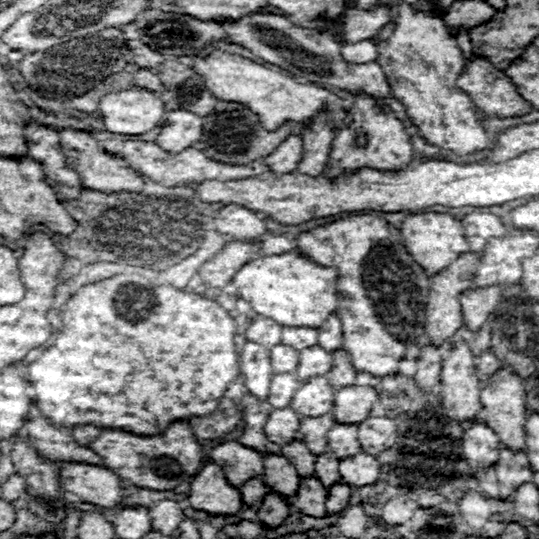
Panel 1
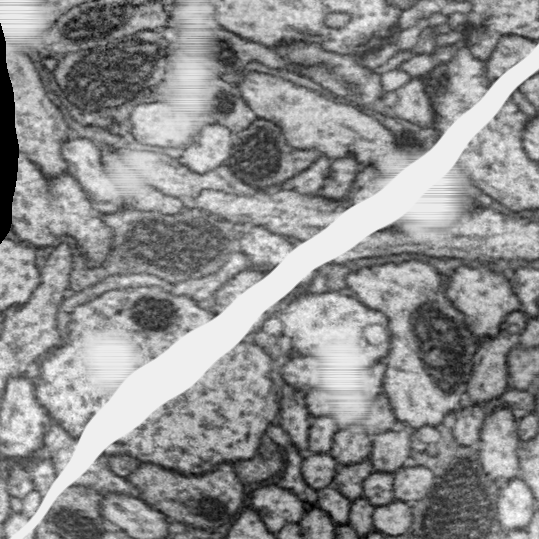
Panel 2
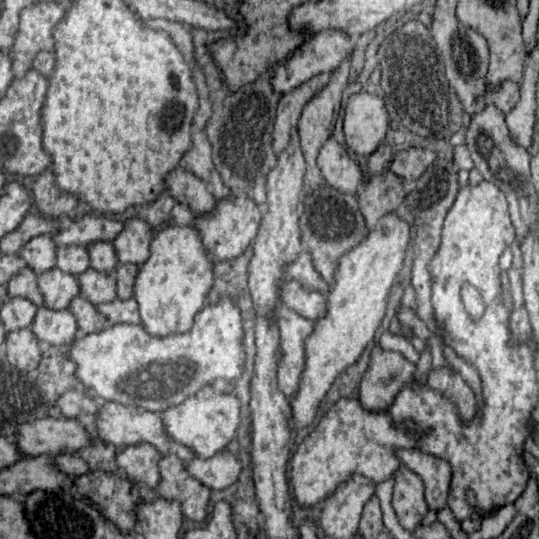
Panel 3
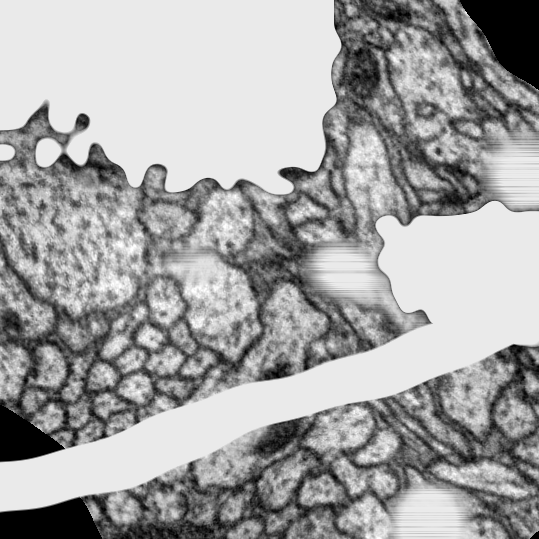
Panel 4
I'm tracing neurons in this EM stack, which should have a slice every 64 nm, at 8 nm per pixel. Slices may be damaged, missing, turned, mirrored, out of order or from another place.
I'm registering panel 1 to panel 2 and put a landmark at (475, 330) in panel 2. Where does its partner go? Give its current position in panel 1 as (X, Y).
(427, 279)

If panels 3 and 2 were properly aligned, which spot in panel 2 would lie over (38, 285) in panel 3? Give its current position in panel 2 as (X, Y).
(348, 473)

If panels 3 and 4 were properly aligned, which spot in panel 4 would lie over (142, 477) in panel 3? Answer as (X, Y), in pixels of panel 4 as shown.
(332, 495)

